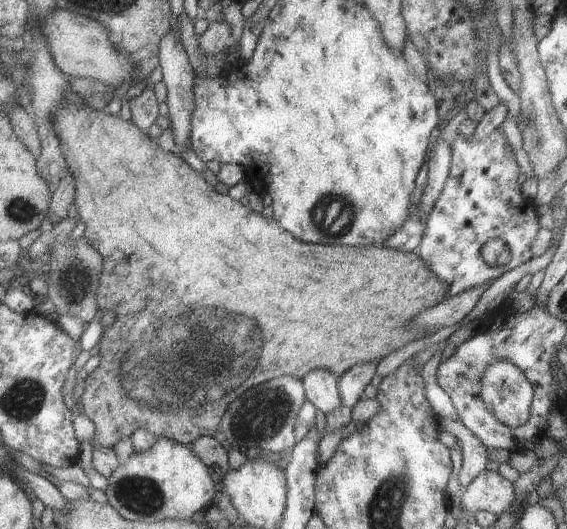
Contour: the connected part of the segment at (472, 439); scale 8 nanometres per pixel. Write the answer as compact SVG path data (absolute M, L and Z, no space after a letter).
M436 416L437 421L439 422L439 430L440 431L449 431L450 434L457 438L457 443L461 449L461 468L459 469L459 473L457 475L457 481L460 488L464 488L480 471L484 471L484 465L487 462L486 459L486 448L482 444L482 441L475 435L470 432L462 423L458 421L453 421L450 419L440 419Z

